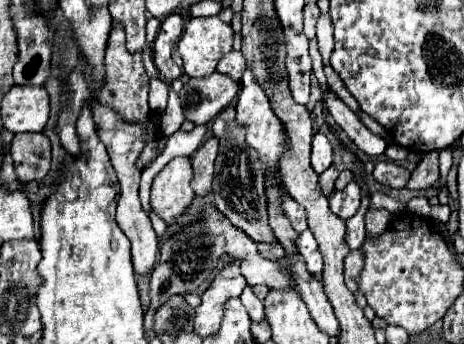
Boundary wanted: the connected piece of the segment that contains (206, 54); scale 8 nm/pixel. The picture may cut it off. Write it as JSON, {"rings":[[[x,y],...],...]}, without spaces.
{"rings":[[[219,16],[191,18],[177,42],[183,70],[189,76],[211,76],[217,62],[231,52],[233,30]]]}

